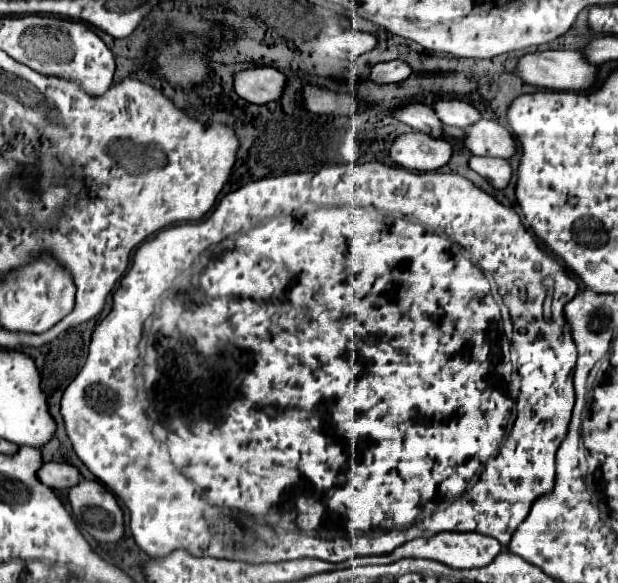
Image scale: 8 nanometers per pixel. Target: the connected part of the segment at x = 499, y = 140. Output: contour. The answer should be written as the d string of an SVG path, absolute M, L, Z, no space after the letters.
M481 119L471 129L467 129L465 145L473 155L479 157L511 159L517 151L513 135L503 125L489 119Z

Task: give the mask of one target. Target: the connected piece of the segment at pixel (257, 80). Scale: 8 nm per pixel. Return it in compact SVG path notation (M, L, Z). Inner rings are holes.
M257 67L257 69L241 71L235 77L237 95L255 105L279 101L285 85L287 85L287 77L273 67Z

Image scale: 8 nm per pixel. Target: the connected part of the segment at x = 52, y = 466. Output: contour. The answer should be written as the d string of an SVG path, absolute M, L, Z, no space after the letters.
M45 463L39 469L39 481L51 489L71 489L81 481L81 473L69 463Z

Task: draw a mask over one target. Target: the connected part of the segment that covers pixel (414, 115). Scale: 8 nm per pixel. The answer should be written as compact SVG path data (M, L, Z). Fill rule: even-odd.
M407 105L393 111L401 123L407 123L411 129L439 139L443 135L443 125L435 117L435 111L427 105Z

